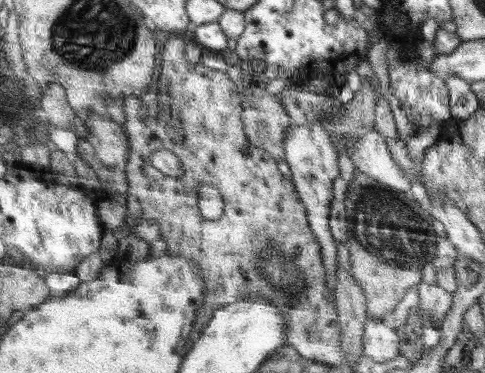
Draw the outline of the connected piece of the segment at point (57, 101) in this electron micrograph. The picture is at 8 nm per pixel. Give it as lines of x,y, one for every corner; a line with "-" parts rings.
51,84
46,92
38,96
48,123
60,129
72,130
78,141
89,135
84,118
76,115
69,107
64,89
59,84

